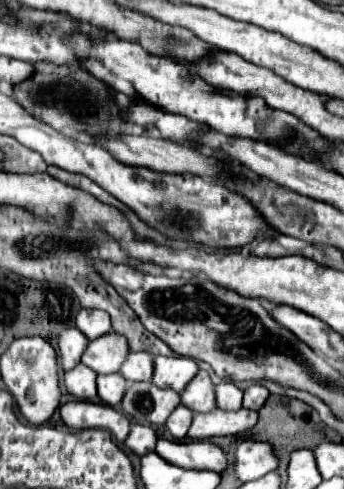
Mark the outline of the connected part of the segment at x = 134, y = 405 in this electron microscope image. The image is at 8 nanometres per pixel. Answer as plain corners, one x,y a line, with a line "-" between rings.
132,383
122,399
120,409
134,423
164,425
178,403
180,395
172,389
160,389
154,383

